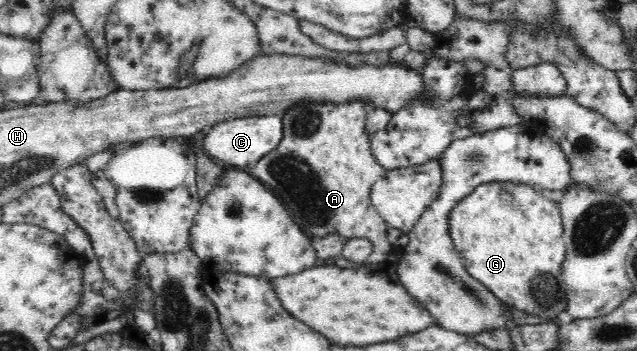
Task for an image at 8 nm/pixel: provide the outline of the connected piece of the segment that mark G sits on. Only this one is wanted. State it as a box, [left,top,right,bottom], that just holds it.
[449,182,567,320]

